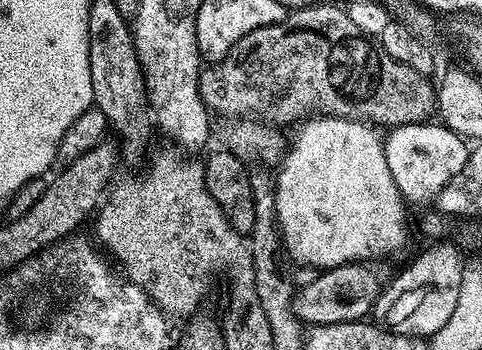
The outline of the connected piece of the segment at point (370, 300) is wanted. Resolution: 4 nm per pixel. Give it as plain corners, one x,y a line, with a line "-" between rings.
353,262
337,265
324,270
313,281
294,292
290,302
293,315
302,323
311,327
337,322
357,321
366,318
376,305
381,285
370,266

